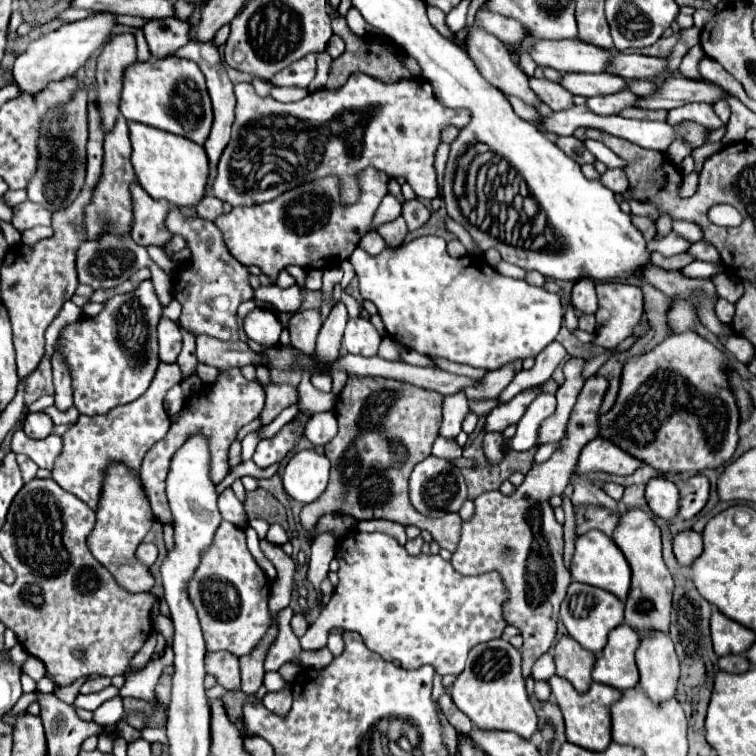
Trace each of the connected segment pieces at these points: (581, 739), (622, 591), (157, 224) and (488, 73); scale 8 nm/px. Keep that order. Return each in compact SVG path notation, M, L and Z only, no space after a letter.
M557 675L549 679L549 685L551 685L553 699L557 701L565 717L567 741L583 749L589 749L589 751L605 751L611 743L611 703L619 701L623 693L603 683L591 683L591 689L581 695L573 689L573 685L567 679L557 677Z
M589 531L577 537L575 555L571 561L571 575L579 583L587 583L587 585L593 585L617 595L617 599L621 601L627 597L629 585L631 585L631 569L627 567L627 559L623 559L623 553L619 551L619 547L615 547L615 541L603 535L601 531Z
M135 181L131 183L131 197L133 197L133 231L131 237L147 247L147 245L159 245L167 243L171 239L171 233L165 227L165 215L171 207L167 201L155 201L147 191Z
M475 25L469 27L465 39L467 39L467 53L473 55L475 65L491 85L495 85L509 97L517 97L529 103L535 109L543 103L539 95L529 87L527 75L507 55L509 51L505 43L501 43L495 35L489 35L487 31Z

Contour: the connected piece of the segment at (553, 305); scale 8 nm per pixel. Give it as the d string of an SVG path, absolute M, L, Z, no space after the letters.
M435 235L417 237L417 239L413 239L413 241L409 241L409 243L403 243L403 245L395 247L395 249L385 247L379 255L369 255L369 253L363 251L361 247L357 247L357 249L353 251L353 255L349 257L349 261L353 263L355 273L357 273L357 277L359 277L361 297L363 297L363 299L369 299L369 301L373 301L373 303L377 305L377 311L379 311L379 315L381 315L381 319L383 319L383 323L385 323L387 333L389 333L393 339L397 339L401 345L405 345L407 349L413 349L413 351L423 353L423 355L429 355L431 359L449 359L449 361L455 361L455 363L465 363L465 365L481 367L481 369L487 369L487 371L499 369L499 367L503 367L503 365L507 365L507 363L513 363L513 361L517 361L517 359L537 357L537 355L545 349L545 345L549 345L549 343L557 337L557 333L559 333L559 329L561 329L561 323L563 323L563 307L561 307L559 295L549 293L549 291L545 291L545 289L541 289L541 287L533 287L533 285L529 285L527 281L517 281L517 279L505 277L505 275L497 273L497 271L495 271L483 257L479 257L479 255L465 255L465 257L455 259L455 257L451 257L451 255L447 253L445 241L443 241L441 237L435 237Z

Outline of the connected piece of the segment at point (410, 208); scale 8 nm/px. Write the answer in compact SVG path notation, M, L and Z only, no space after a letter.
M411 199L411 201L403 203L403 217L407 221L409 231L419 229L429 219L429 215L431 215L431 211L419 199Z

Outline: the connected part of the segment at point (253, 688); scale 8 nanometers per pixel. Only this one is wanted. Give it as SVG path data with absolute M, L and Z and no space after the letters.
M275 627L271 633L265 635L263 643L249 655L239 657L239 669L241 669L241 689L253 697L257 693L257 689L263 685L263 659L267 653L267 647L271 643L271 639L275 639Z

